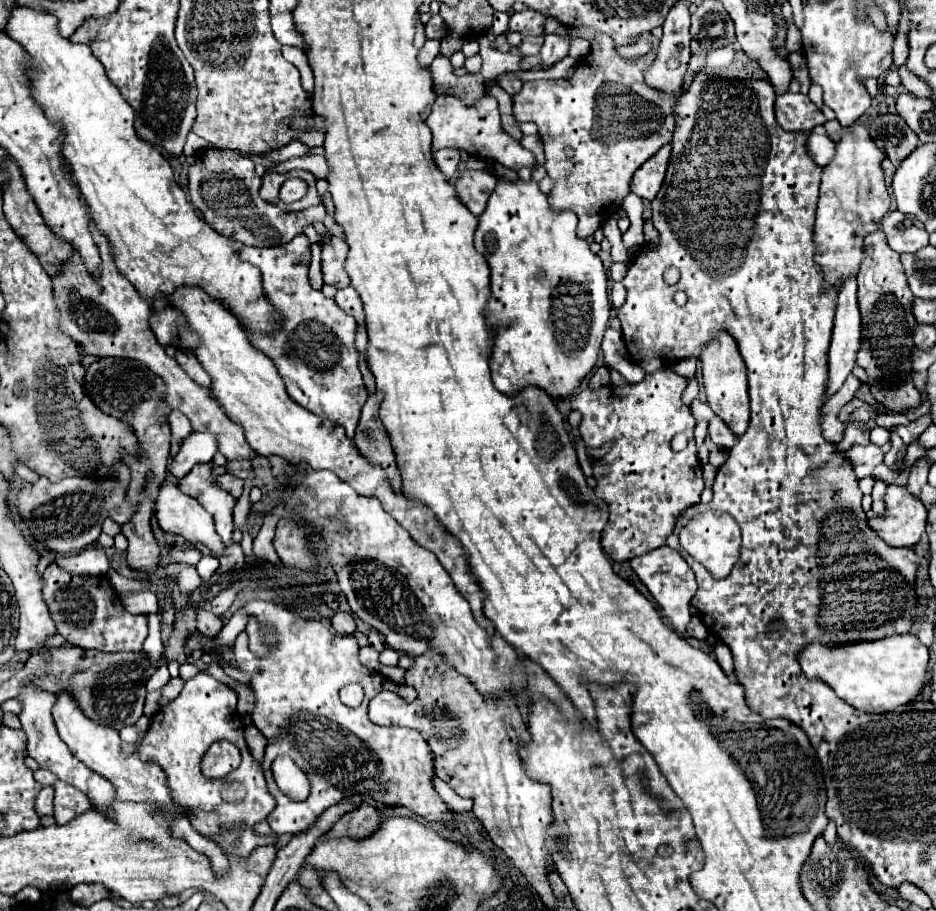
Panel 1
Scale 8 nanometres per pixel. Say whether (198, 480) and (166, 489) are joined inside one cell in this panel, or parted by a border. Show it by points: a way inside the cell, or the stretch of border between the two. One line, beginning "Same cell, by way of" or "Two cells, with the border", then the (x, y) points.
Two cells, with the border (177, 483), (182, 493), (194, 497), (214, 517), (216, 531), (227, 546)

